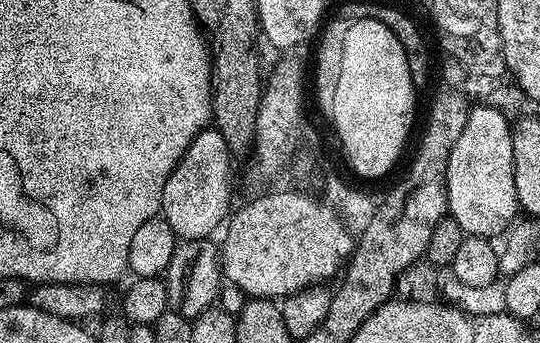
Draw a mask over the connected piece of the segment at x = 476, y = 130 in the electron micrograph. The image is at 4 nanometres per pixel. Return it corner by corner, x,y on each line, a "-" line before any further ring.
474,104
470,108
467,123
463,123
463,131
459,139
455,139
455,147
451,147
451,159
447,163
447,199
448,216
471,237
500,238
519,217
513,170
513,125
495,106

